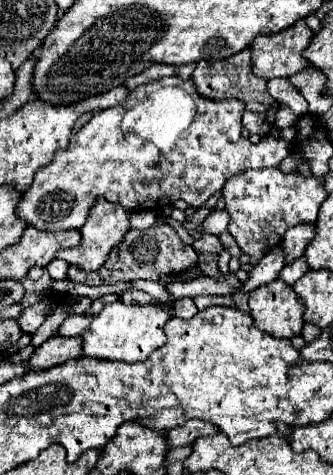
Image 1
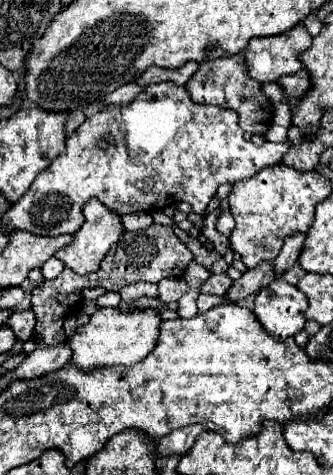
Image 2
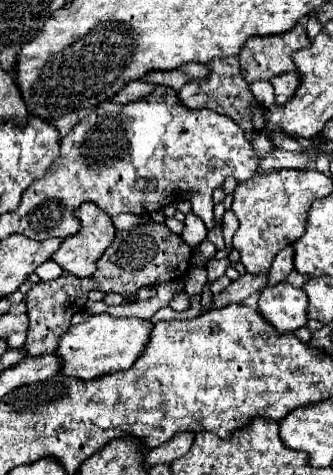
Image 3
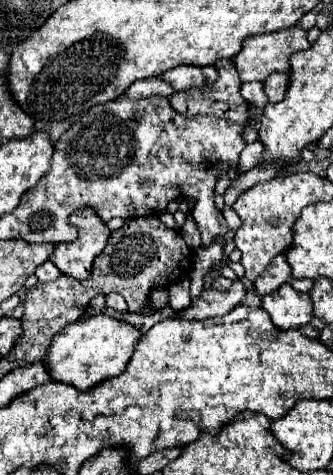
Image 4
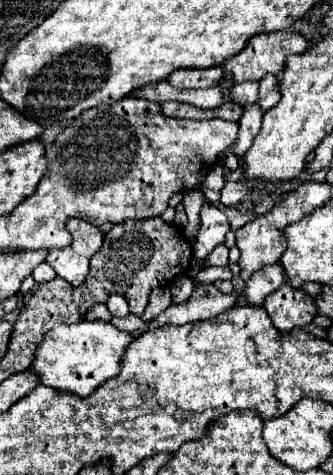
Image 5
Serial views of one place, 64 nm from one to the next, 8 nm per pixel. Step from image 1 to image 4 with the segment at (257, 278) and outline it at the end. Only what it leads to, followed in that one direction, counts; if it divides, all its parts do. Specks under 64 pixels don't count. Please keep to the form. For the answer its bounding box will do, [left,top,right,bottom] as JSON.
[174,280,246,320]

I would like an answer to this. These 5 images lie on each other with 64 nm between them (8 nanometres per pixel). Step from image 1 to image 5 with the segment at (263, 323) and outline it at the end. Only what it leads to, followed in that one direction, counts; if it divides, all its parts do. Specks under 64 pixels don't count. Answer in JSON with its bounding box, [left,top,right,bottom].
[264,282,316,332]

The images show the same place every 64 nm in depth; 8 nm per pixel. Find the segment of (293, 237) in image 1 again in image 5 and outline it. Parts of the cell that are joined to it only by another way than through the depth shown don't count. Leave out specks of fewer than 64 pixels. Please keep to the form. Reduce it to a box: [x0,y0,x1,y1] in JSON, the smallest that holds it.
[242,264,286,306]

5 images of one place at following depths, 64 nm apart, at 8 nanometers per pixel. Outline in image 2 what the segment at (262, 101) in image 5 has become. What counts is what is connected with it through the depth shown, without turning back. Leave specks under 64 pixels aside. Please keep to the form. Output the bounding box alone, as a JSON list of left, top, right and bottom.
[276,68,310,98]

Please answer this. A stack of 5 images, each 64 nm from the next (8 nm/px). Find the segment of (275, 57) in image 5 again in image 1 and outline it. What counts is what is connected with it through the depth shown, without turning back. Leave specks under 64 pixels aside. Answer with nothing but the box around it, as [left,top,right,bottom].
[250,20,314,80]

